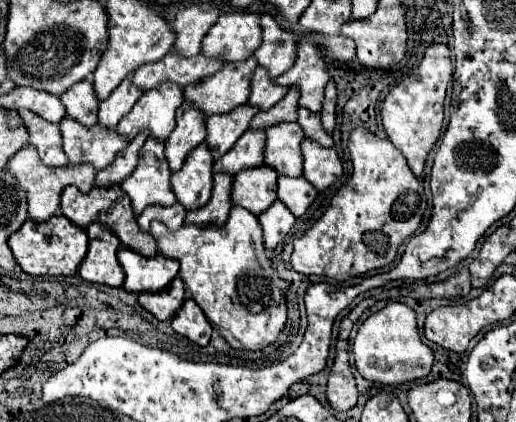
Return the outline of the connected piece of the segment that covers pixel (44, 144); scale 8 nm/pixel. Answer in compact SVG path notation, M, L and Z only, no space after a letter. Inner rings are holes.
M24 108L18 114L28 130L28 144L34 144L34 148L40 154L40 160L52 168L66 166L68 158L62 152L62 136L60 136L58 124L46 122L38 118L34 112L24 110Z

